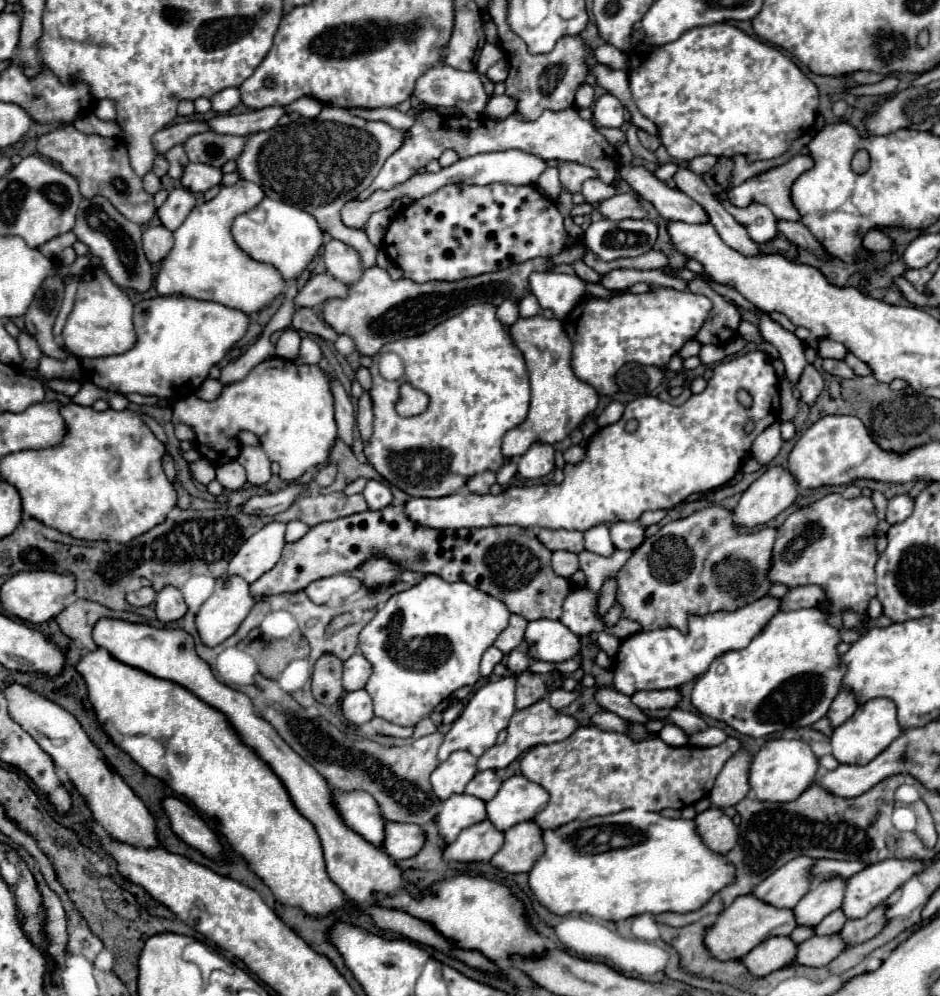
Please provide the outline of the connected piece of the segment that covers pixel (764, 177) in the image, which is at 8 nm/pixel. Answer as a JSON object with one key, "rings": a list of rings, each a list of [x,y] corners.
{"rings":[[[797,154],[797,156],[793,156],[791,160],[787,160],[783,166],[775,166],[775,168],[771,168],[771,170],[767,170],[767,172],[755,176],[755,178],[749,178],[747,182],[743,182],[743,184],[739,184],[739,186],[731,186],[731,188],[727,190],[727,198],[729,198],[729,202],[731,202],[733,206],[737,206],[737,208],[745,208],[745,206],[749,206],[751,202],[759,202],[759,204],[767,206],[767,208],[775,214],[777,220],[799,220],[799,212],[797,212],[797,208],[795,208],[793,202],[791,202],[791,192],[789,192],[789,188],[791,188],[791,184],[795,182],[795,178],[799,178],[799,176],[801,176],[803,172],[807,172],[811,166],[813,166],[811,156],[807,156],[807,154]]]}

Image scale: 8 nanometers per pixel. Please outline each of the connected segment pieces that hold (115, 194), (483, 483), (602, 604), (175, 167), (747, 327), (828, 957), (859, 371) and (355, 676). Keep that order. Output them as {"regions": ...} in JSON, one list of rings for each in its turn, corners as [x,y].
{"regions":[[[[63,124],[49,134],[37,138],[37,152],[57,162],[67,174],[79,182],[83,198],[105,196],[125,218],[135,224],[147,224],[153,214],[153,196],[143,190],[141,178],[133,172],[127,156],[127,146],[117,138],[103,138],[97,134],[83,134],[73,124]]],[[[483,472],[483,474],[473,476],[467,482],[467,488],[473,494],[489,494],[489,486],[493,486],[493,484],[495,484],[495,474],[493,472]]],[[[609,578],[605,584],[603,584],[603,590],[601,590],[601,596],[599,596],[599,612],[601,616],[615,604],[615,578]]],[[[179,144],[179,146],[173,146],[169,152],[165,152],[165,158],[167,158],[167,162],[169,162],[169,176],[173,178],[173,180],[179,180],[181,176],[183,176],[183,170],[185,170],[185,166],[189,164],[189,160],[187,160],[187,156],[185,156],[185,152],[183,152],[183,146]]],[[[741,322],[741,326],[739,326],[739,336],[741,338],[745,338],[747,342],[753,342],[753,344],[759,344],[763,338],[761,338],[761,332],[759,332],[759,328],[755,326],[755,324],[751,324],[751,322]]],[[[839,934],[833,936],[811,936],[809,940],[797,946],[797,954],[793,964],[801,966],[827,966],[833,958],[837,958],[845,948],[845,942]]],[[[847,354],[845,362],[847,362],[847,366],[849,366],[857,376],[869,376],[869,374],[871,374],[871,368],[869,368],[865,362],[861,362],[859,358],[855,358],[855,354]]],[[[353,654],[349,660],[343,662],[343,688],[347,692],[361,690],[367,684],[369,674],[371,664],[361,654]]]]}

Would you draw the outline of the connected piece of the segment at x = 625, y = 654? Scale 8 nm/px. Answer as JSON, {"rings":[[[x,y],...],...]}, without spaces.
{"rings":[[[761,598],[753,604],[737,608],[733,612],[711,612],[705,616],[689,616],[689,628],[683,634],[675,626],[637,632],[621,640],[621,648],[613,662],[613,688],[625,696],[633,696],[643,690],[667,690],[679,688],[685,682],[693,682],[707,672],[709,664],[731,650],[743,650],[779,610],[779,598]]]}

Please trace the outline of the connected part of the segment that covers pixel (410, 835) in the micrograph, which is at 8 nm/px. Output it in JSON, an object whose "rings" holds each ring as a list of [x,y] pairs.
{"rings":[[[399,822],[385,824],[383,850],[393,860],[415,856],[421,850],[423,842],[425,842],[425,834],[417,824],[399,824]]]}

